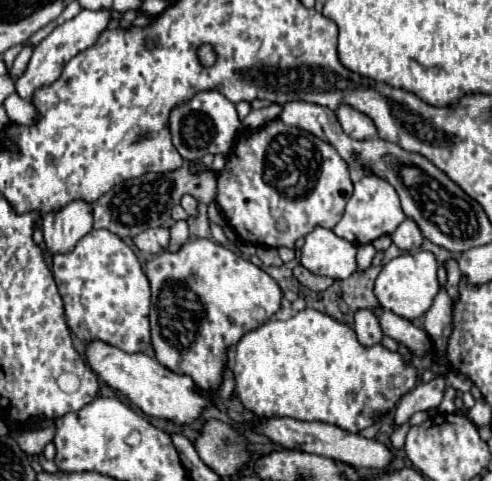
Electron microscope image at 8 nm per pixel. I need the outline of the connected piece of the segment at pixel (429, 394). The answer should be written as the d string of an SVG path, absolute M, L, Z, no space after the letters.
M438 377L430 383L420 383L416 385L410 393L406 393L400 403L396 405L396 413L394 413L394 423L396 425L404 425L408 423L408 419L418 413L418 411L428 411L440 405L442 395L444 395L444 387L446 387L446 379Z

